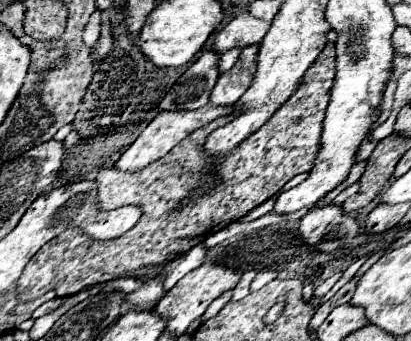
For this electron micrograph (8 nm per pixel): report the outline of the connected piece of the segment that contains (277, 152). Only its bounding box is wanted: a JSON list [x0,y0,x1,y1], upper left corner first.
[16,43,336,301]

